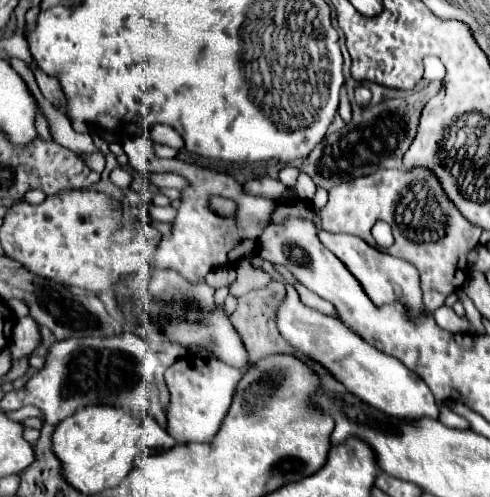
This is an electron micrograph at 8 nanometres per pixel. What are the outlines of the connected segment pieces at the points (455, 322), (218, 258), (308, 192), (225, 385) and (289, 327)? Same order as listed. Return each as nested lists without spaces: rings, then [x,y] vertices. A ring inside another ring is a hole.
[[[440,306],[432,316],[434,316],[434,320],[436,320],[436,324],[440,328],[444,328],[444,330],[448,330],[452,334],[466,334],[468,332],[468,326],[470,326],[468,320],[456,316],[456,312],[452,308],[448,308],[448,306]]]
[[[148,136],[128,138],[128,140],[124,140],[122,148],[128,156],[128,164],[136,172],[142,172],[142,174],[144,172],[172,172],[172,174],[184,176],[188,180],[188,188],[184,188],[180,192],[182,204],[178,208],[176,218],[172,220],[172,232],[168,236],[162,236],[160,242],[156,244],[152,270],[156,270],[156,268],[168,270],[170,268],[170,270],[178,272],[180,276],[184,276],[188,282],[196,284],[196,282],[202,282],[210,270],[214,270],[218,266],[236,264],[238,260],[242,260],[248,252],[252,252],[258,246],[260,234],[272,222],[270,216],[276,210],[276,200],[246,194],[242,184],[236,182],[228,174],[192,166],[192,164],[180,162],[176,158],[162,160],[154,154],[152,140]],[[210,196],[224,196],[224,198],[234,200],[236,202],[234,216],[224,218],[224,216],[214,214],[210,210]]]
[[[300,172],[294,190],[299,199],[311,201],[314,199],[316,185],[306,173]]]
[[[188,354],[176,360],[166,370],[166,384],[170,390],[170,402],[164,410],[166,414],[166,430],[178,444],[188,442],[212,442],[228,406],[232,404],[232,394],[236,390],[236,382],[240,380],[242,370],[228,366],[214,358],[200,358]]]
[[[288,286],[288,294],[278,308],[278,326],[280,334],[284,334],[284,338],[294,348],[326,366],[348,388],[348,392],[356,394],[356,398],[368,406],[404,422],[440,416],[440,404],[432,396],[430,388],[422,382],[422,378],[416,378],[416,374],[412,374],[412,370],[408,370],[400,360],[388,354],[380,354],[380,350],[370,346],[340,320],[304,306],[292,286]]]

